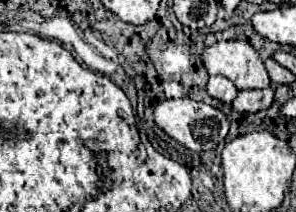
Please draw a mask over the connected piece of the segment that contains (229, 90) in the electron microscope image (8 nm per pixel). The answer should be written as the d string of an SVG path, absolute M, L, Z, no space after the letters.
M209 77L209 83L207 83L207 91L211 97L223 101L223 103L231 103L235 97L237 97L237 87L227 79L227 77Z

